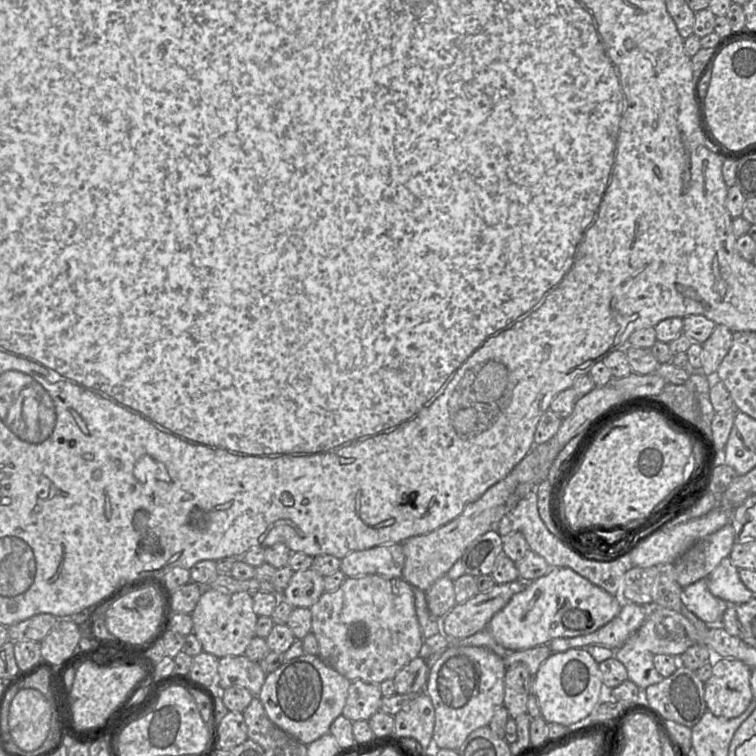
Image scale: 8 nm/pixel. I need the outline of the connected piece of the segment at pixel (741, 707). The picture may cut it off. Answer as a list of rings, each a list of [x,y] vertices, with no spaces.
[[[715,658],[711,676],[704,682],[706,710],[719,718],[740,716],[753,700],[750,686],[752,668],[735,658]]]

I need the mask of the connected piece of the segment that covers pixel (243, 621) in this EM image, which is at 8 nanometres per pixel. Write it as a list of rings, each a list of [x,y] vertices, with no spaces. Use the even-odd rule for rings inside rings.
[[[204,588],[199,601],[190,614],[192,633],[202,645],[202,651],[217,658],[244,655],[247,646],[256,636],[257,614],[254,612],[252,595],[246,592],[223,593]]]

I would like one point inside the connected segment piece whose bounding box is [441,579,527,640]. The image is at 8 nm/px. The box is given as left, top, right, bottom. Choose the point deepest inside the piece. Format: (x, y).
(465, 619)

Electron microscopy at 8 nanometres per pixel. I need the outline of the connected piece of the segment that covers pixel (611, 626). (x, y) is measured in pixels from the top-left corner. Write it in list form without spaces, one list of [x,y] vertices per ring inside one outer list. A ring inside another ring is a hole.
[[[624,601],[619,613],[596,631],[571,638],[555,638],[548,645],[552,653],[584,648],[597,663],[600,663],[614,657],[614,652],[647,619],[652,606],[655,605],[639,605]]]

